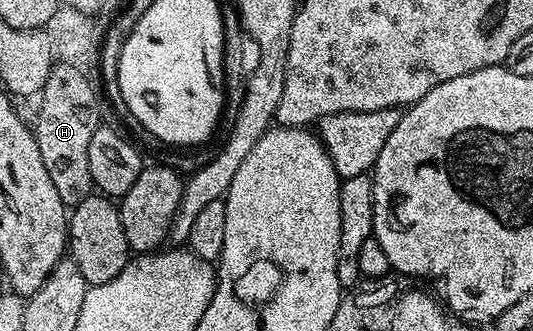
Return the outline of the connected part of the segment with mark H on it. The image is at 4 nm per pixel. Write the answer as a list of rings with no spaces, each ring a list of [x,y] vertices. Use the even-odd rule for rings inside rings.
[[[54,64],[40,93],[42,111],[38,114],[36,125],[40,156],[44,159],[44,168],[48,168],[48,176],[52,176],[56,193],[68,208],[80,205],[95,189],[92,168],[88,168],[88,140],[92,140],[100,125],[100,94],[96,86],[94,91],[94,86],[95,83],[84,76],[84,72],[76,72],[76,68],[71,66]]]

